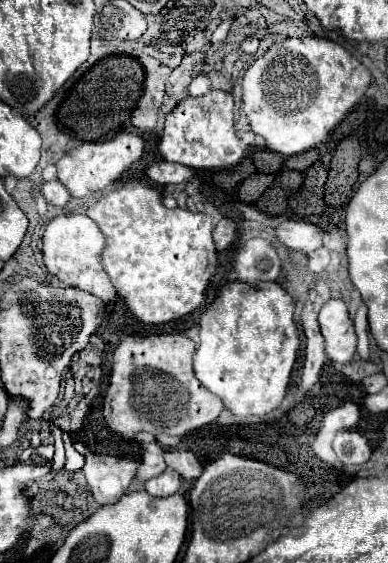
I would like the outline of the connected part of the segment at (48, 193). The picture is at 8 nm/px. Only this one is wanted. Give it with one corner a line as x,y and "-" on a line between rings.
50,180
50,182
42,184
42,194
44,194
46,202
50,202
52,206
66,206
66,202
72,198
58,180

